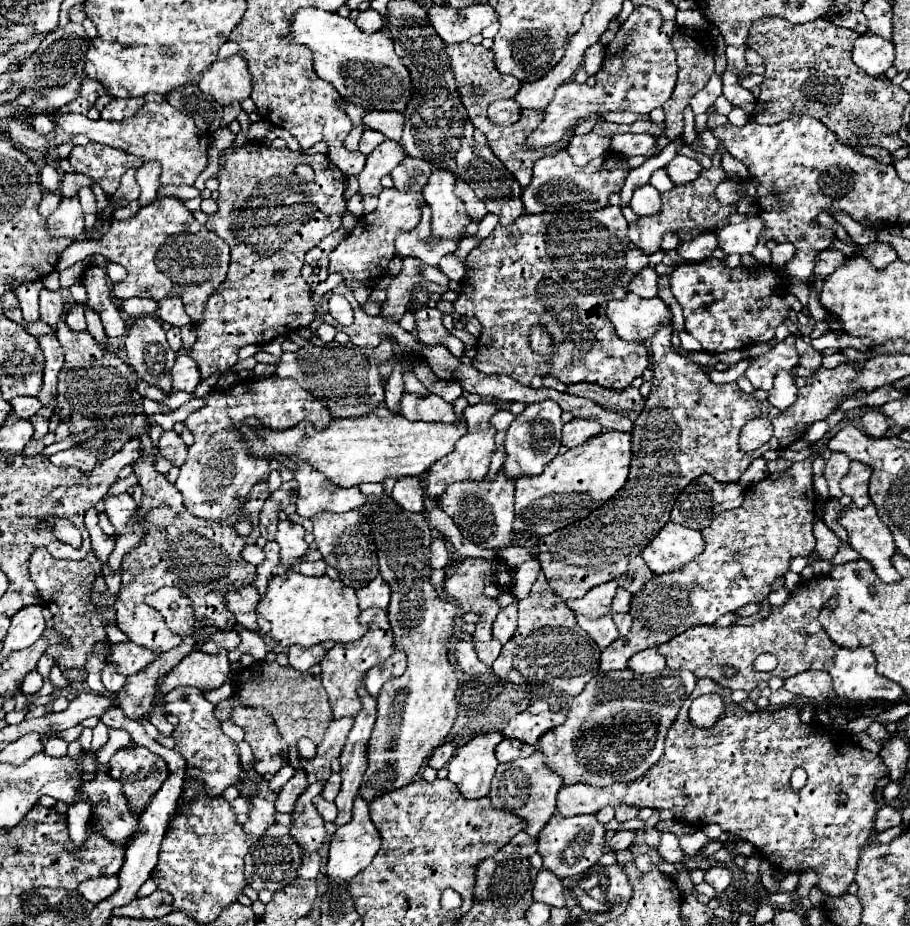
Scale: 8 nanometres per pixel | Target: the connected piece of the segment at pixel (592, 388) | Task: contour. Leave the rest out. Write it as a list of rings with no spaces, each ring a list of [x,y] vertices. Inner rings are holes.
[[[580,382],[580,384],[570,384],[568,386],[568,392],[574,394],[574,396],[584,396],[584,398],[590,398],[592,402],[600,404],[602,408],[608,408],[608,410],[620,410],[620,412],[632,412],[636,410],[644,398],[642,394],[628,386],[628,388],[622,388],[622,390],[608,390],[608,388],[602,388],[598,384],[588,384],[588,382]]]

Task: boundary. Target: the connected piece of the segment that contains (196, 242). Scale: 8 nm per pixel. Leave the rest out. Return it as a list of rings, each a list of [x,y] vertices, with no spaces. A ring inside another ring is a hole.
[[[156,196],[150,206],[140,208],[140,212],[130,220],[114,220],[112,228],[102,238],[72,242],[60,254],[56,268],[64,270],[94,254],[102,254],[128,270],[128,278],[114,284],[112,292],[116,298],[164,300],[178,296],[192,322],[202,318],[204,304],[224,282],[230,262],[228,244],[216,232],[198,224],[194,214],[184,206],[184,200],[176,196]]]

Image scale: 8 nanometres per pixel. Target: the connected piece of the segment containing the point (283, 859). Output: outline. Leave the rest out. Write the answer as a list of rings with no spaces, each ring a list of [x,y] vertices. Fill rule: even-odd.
[[[262,836],[258,842],[254,842],[244,858],[246,882],[258,892],[276,892],[298,876],[296,872],[300,868],[300,858],[302,848],[296,844],[296,840],[292,840],[292,836]]]

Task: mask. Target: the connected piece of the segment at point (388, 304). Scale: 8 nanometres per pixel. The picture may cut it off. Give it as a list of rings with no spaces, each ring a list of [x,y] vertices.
[[[414,256],[410,258],[402,258],[402,270],[396,276],[390,276],[390,284],[386,288],[386,302],[382,304],[382,316],[388,322],[400,322],[400,318],[404,316],[404,310],[408,308],[408,300],[410,300],[410,292],[417,288],[425,288],[431,293],[445,293],[448,288],[434,284],[430,280],[424,278],[424,274],[420,272],[422,262]]]

